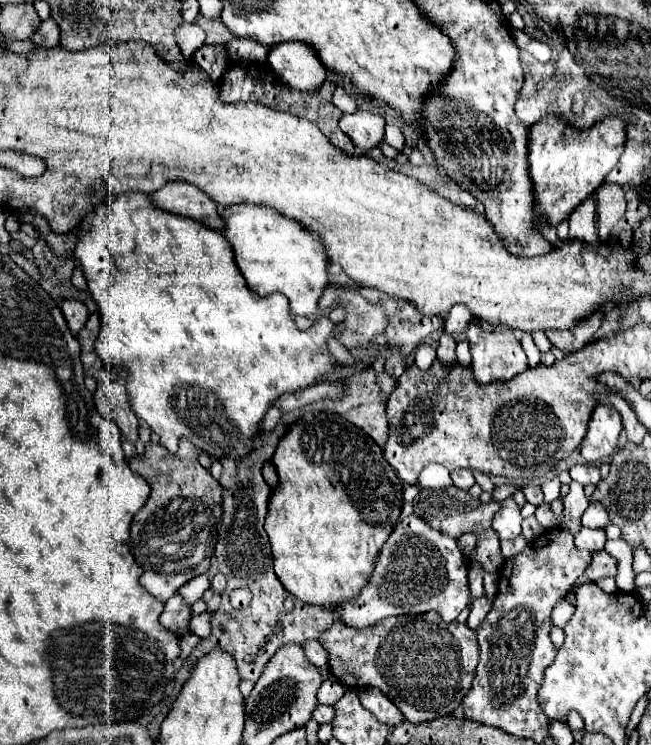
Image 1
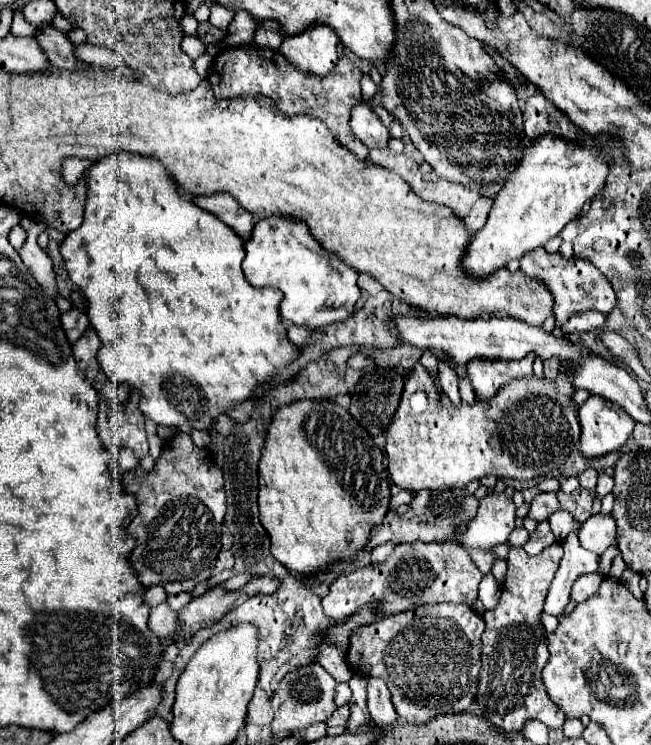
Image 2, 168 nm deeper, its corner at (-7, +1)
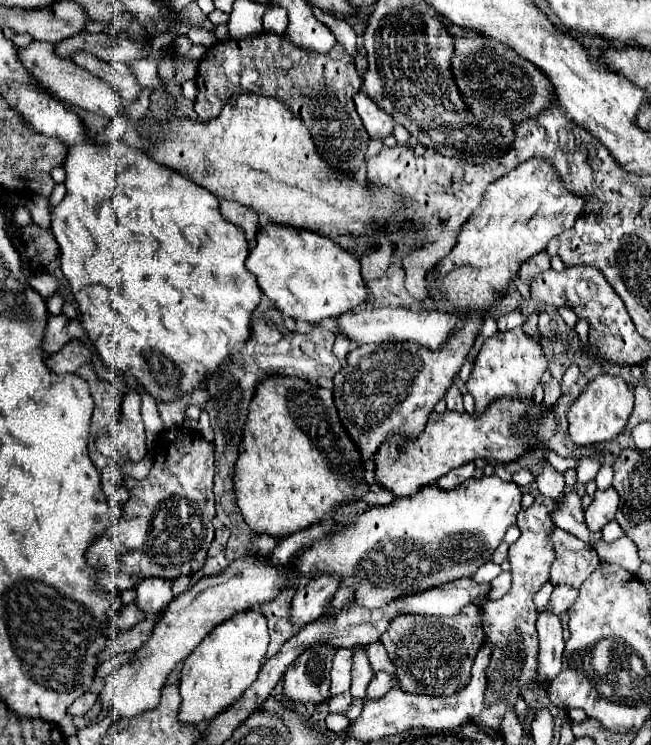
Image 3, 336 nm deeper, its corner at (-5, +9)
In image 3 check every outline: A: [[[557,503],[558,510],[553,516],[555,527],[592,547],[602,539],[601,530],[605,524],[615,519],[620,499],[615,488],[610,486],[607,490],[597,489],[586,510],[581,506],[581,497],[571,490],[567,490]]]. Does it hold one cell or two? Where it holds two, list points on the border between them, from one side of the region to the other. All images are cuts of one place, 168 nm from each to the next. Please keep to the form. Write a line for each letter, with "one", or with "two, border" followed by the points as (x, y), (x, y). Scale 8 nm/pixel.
A: two, border (584, 510), (586, 527), (590, 531), (600, 532)

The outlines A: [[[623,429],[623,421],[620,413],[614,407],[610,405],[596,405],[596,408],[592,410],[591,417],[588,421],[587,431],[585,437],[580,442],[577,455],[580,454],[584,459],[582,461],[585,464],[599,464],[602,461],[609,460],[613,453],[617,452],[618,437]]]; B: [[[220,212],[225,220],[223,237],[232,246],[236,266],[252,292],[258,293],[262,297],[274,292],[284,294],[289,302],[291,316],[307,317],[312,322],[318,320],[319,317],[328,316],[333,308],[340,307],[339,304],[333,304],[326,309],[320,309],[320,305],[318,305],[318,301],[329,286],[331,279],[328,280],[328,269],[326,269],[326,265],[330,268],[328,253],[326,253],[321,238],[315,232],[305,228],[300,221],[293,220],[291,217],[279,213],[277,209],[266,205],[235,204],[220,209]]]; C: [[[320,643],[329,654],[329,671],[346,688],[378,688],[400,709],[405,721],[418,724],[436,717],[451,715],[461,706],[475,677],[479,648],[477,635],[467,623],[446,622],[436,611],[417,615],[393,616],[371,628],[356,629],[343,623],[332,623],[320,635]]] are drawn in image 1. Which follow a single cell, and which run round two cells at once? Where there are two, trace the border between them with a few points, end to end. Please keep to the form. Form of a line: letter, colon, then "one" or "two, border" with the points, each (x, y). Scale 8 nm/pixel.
A: one
B: one
C: one

